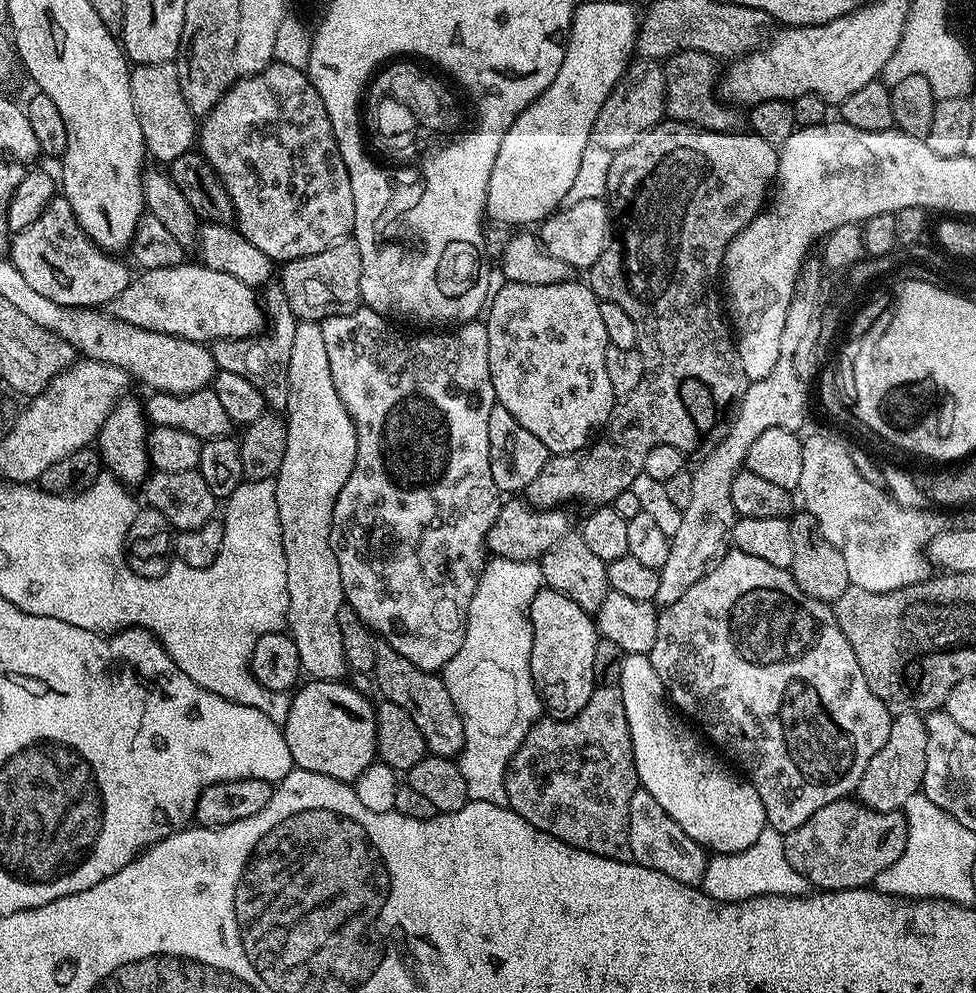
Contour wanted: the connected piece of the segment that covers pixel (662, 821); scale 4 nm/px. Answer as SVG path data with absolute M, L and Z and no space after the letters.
M643 790L636 791L634 798L630 798L627 851L630 853L630 856L632 852L631 859L635 863L646 866L650 870L658 870L678 882L693 886L699 885L703 881L710 859L706 849L698 842L694 842L694 838L690 838L690 834L686 834L686 830L682 830L682 826L678 826L678 822L674 822L674 818L670 818L666 814L666 810L662 810L662 806L658 806L658 802L654 800L650 793Z

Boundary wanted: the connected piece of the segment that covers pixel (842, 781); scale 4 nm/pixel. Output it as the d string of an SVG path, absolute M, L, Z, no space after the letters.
M728 550L713 563L702 578L698 578L698 582L694 582L694 586L690 586L690 590L686 590L686 594L682 594L682 598L678 598L678 602L661 607L658 613L657 637L647 655L654 670L658 670L658 678L662 678L667 699L709 741L712 739L717 744L715 747L729 761L736 760L735 767L743 773L748 783L754 786L754 790L758 790L758 798L762 798L762 806L768 819L767 827L786 834L802 826L802 822L806 822L806 818L810 818L814 810L822 810L822 806L855 793L866 766L870 766L870 758L874 758L874 754L878 754L878 750L882 750L882 745L886 743L893 713L880 701L878 694L870 690L866 674L862 674L862 666L858 666L858 658L854 658L854 650L850 650L850 642L838 626L832 604L823 604L821 600L807 596L796 585L789 569L770 566L770 562L762 562L762 558Z

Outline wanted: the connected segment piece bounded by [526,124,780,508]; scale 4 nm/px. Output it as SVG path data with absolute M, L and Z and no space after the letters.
M694 124L668 126L672 128L664 127L651 128L649 132L642 134L642 138L638 138L638 142L634 142L634 146L626 146L626 150L613 152L610 174L608 175L606 203L615 227L617 224L620 229L617 232L615 229L608 245L602 250L598 262L594 262L594 266L586 277L587 283L597 300L614 302L618 306L622 306L622 310L626 310L626 314L630 314L630 318L638 330L636 347L640 349L642 354L644 377L642 382L638 382L638 386L634 386L632 393L623 397L612 409L612 419L608 421L603 429L602 435L604 437L601 440L599 438L593 439L587 448L580 448L576 452L549 455L546 466L542 466L542 474L538 474L538 478L534 478L534 482L530 482L530 486L526 490L526 499L534 508L568 506L571 500L581 500L582 503L588 504L587 506L611 505L612 500L618 498L618 494L622 494L622 490L632 486L634 478L642 475L646 454L650 454L650 450L654 450L654 446L659 444L674 446L678 451L685 454L691 454L691 452L707 454L710 450L714 450L714 446L723 442L724 435L728 432L730 409L744 397L744 392L748 389L750 382L746 378L746 370L742 370L740 352L736 348L736 341L730 331L729 321L727 324L724 321L723 314L720 313L720 296L716 293L716 284L718 288L722 280L724 255L730 246L730 242L743 228L750 226L750 222L761 212L769 199L770 189L776 183L780 154L777 145L766 142L766 138L758 138L752 135L751 131L748 130L711 132L705 128L697 128Z

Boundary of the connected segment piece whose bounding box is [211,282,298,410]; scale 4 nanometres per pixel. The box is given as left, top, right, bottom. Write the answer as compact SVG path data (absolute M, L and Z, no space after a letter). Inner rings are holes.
M276 282L269 283L263 289L262 307L266 313L267 331L247 340L217 340L211 345L212 357L219 371L238 374L246 378L246 382L258 386L269 409L284 410L287 409L290 398L290 350L294 343L298 318L283 287Z

